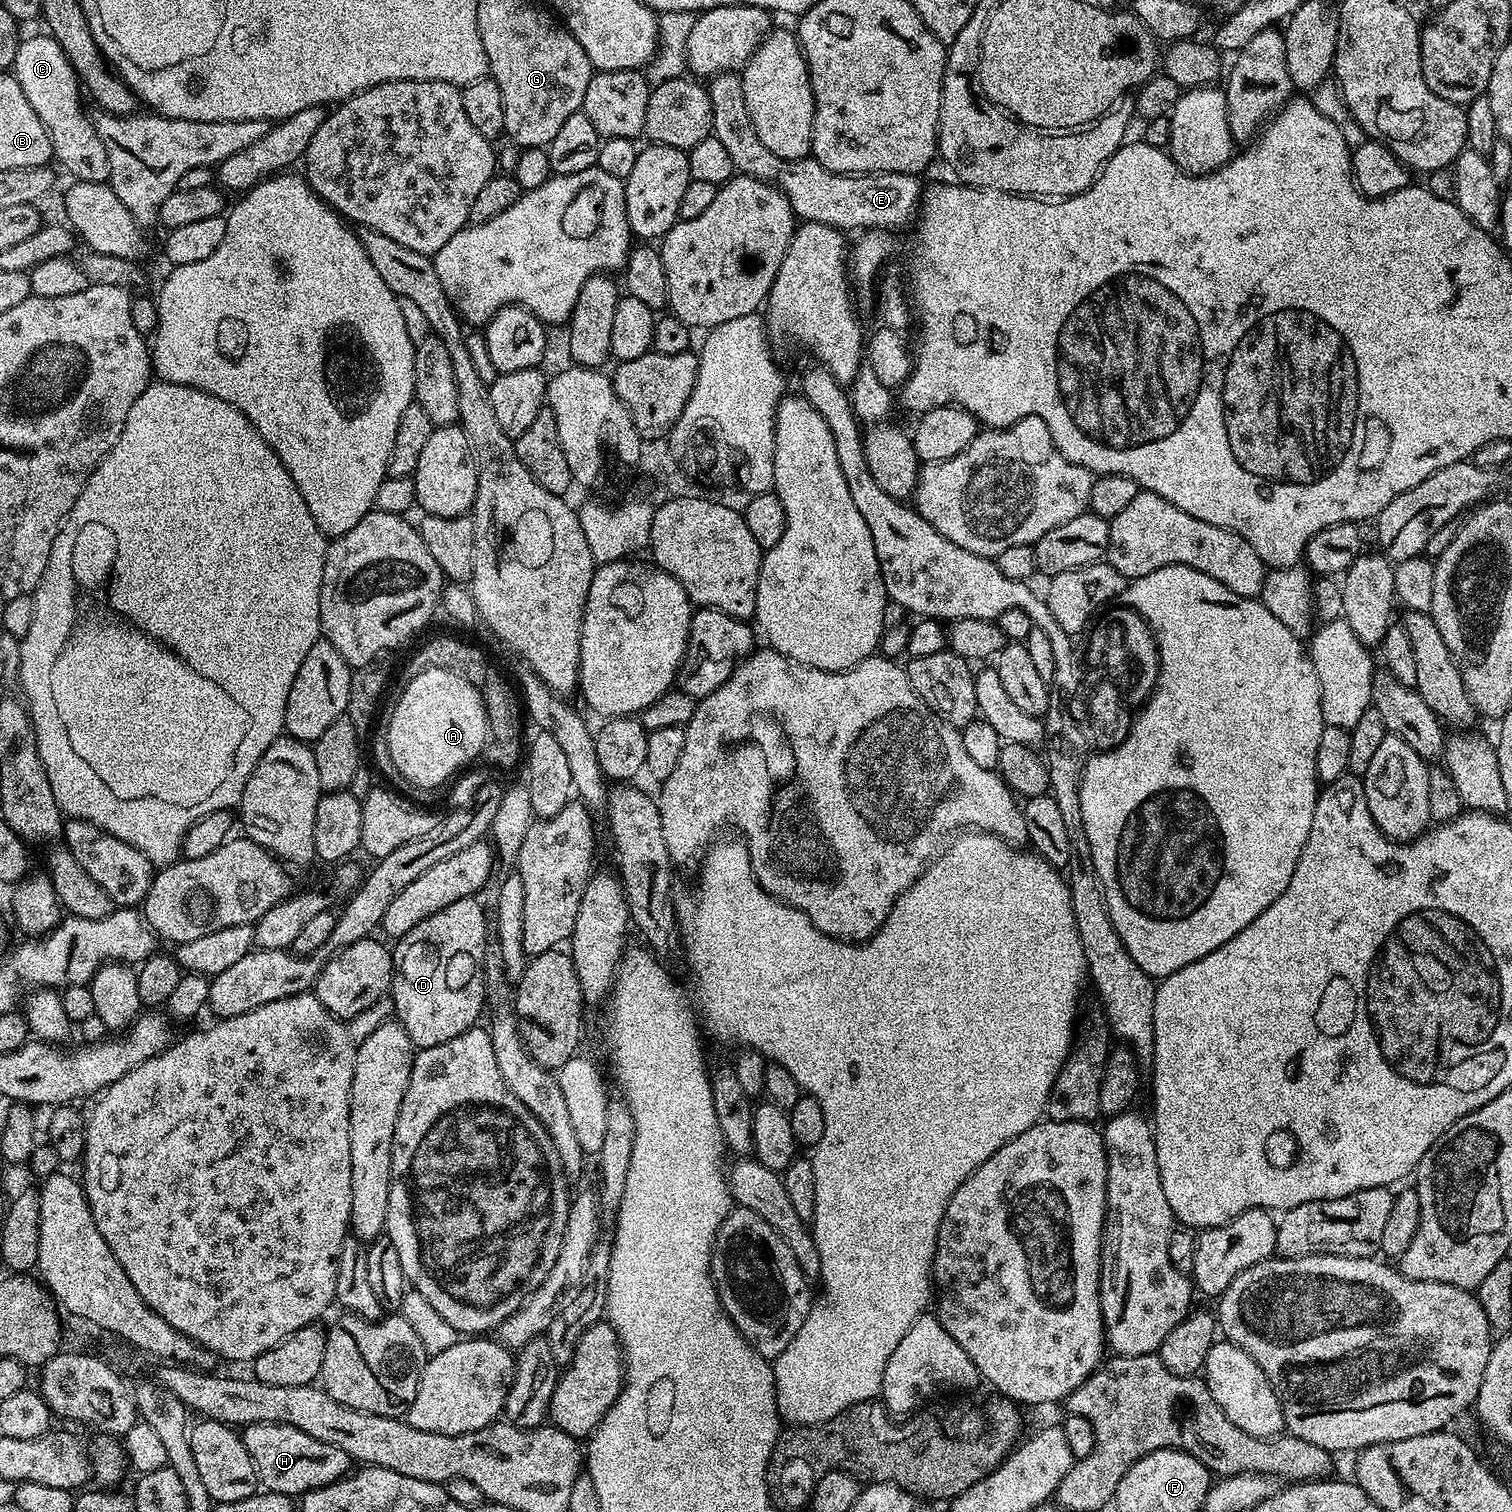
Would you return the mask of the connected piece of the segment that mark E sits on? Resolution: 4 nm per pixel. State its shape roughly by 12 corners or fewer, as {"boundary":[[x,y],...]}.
{"boundary":[[737,73],[711,77],[712,135],[737,173],[776,185],[797,221],[893,230],[919,175],[826,170],[762,146]]}

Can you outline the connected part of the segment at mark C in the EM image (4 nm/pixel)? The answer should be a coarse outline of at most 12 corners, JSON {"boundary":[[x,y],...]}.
{"boundary":[[25,35],[10,71],[73,181],[108,183],[108,151],[62,46]]}

